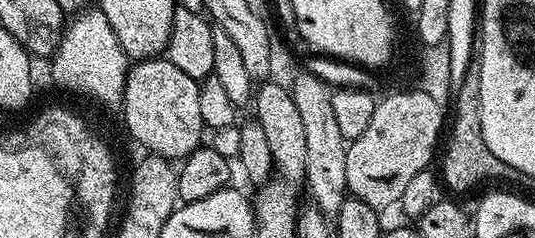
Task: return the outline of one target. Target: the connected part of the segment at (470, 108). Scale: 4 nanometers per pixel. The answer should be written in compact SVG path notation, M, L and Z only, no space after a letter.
M473 62L466 70L466 76L462 81L462 86L454 94L456 100L456 121L451 121L450 131L446 136L446 143L442 148L442 156L444 152L444 176L442 172L442 184L445 189L448 188L452 192L468 192L471 188L476 188L479 184L484 184L487 180L512 180L517 179L518 173L506 162L502 162L502 158L497 158L490 150L490 146L486 146L486 142L482 138L482 126L480 125L480 65Z

